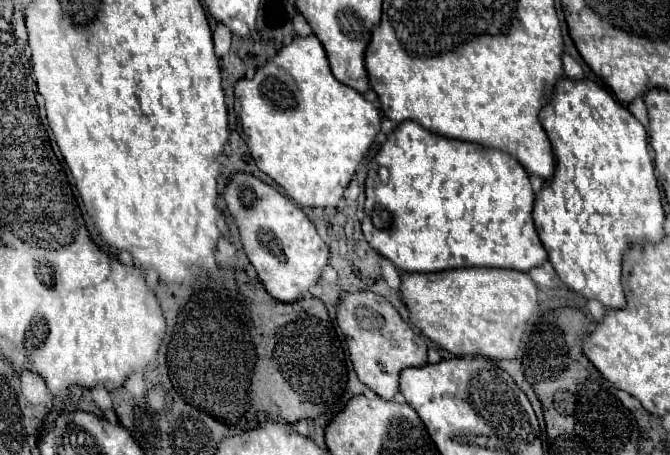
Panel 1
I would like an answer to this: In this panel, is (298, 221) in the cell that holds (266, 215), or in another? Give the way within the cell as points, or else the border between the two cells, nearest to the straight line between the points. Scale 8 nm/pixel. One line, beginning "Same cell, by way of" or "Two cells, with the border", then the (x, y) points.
Same cell, by way of (282, 221)

